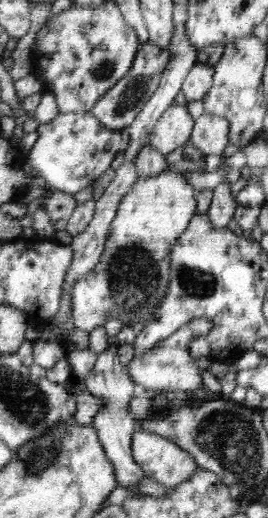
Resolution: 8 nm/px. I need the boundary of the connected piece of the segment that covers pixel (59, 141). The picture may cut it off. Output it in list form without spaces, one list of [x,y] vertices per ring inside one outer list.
[[[90,112],[59,113],[48,123],[41,124],[38,128],[38,138],[34,146],[26,153],[26,159],[40,174],[46,185],[52,189],[64,191],[64,193],[77,193],[80,190],[90,190],[92,182],[101,174],[104,174],[112,160],[118,154],[124,154],[128,150],[128,132],[119,132],[108,130],[99,120]]]

